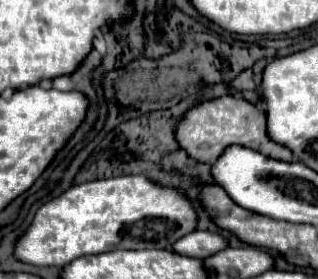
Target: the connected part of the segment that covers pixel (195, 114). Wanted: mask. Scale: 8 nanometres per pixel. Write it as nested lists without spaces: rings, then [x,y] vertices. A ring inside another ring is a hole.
[[[223,95],[217,99],[201,101],[201,103],[193,105],[191,109],[187,109],[187,113],[177,123],[175,141],[195,161],[213,161],[221,155],[221,149],[225,149],[225,145],[231,145],[231,143],[257,149],[257,151],[265,153],[267,157],[293,161],[293,155],[289,153],[289,149],[285,149],[283,145],[277,145],[277,143],[269,141],[269,137],[265,137],[263,111],[257,109],[255,105],[251,105],[249,101],[237,99],[233,95]]]

